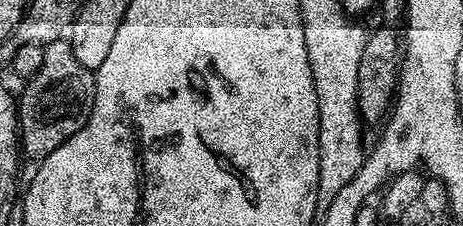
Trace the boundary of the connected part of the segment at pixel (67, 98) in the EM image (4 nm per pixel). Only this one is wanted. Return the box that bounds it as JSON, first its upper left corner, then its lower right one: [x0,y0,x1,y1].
[16,38,96,161]

